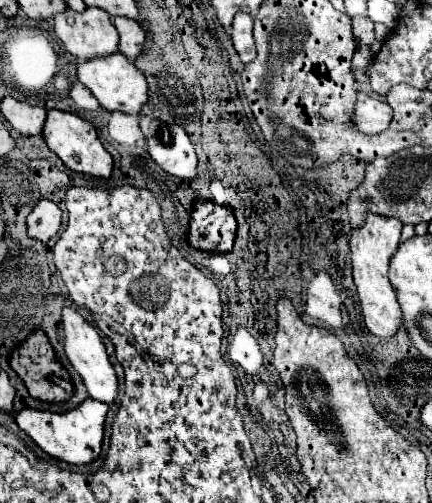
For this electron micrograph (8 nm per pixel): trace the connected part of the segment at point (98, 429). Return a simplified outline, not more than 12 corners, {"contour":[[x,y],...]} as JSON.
{"contour":[[108,405],[66,413],[28,407],[16,423],[50,457],[72,465],[100,455]]}

